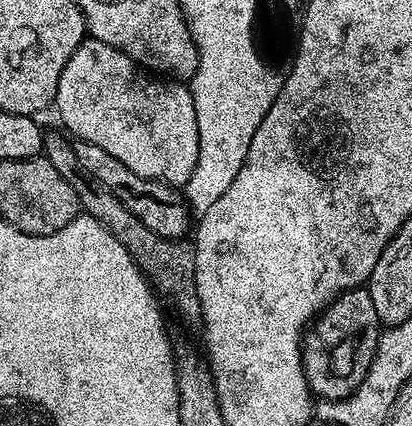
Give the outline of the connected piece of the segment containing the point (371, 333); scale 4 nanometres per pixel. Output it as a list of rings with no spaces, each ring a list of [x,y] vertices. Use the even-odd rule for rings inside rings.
[[[366,288],[346,290],[339,294],[335,300],[320,311],[314,324],[309,325],[302,343],[304,355],[304,375],[308,380],[308,387],[317,399],[330,402],[343,402],[360,387],[362,380],[366,378],[366,372],[370,372],[370,364],[376,355],[378,340],[382,333],[382,325],[374,310],[370,292]]]

